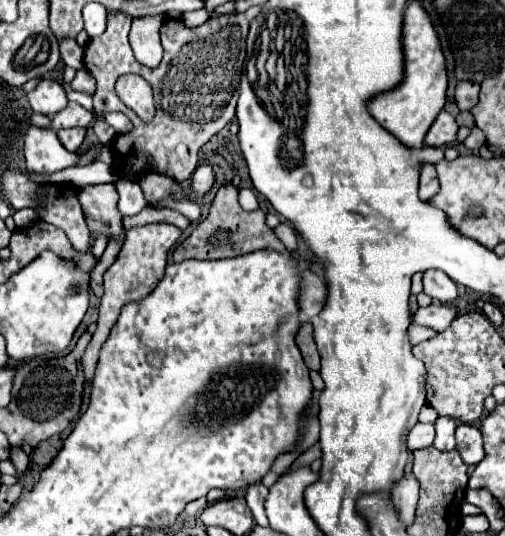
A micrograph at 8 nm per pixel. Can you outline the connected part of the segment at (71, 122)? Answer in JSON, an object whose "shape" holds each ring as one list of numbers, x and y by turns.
{"shape":[[68,102,68,106,64,108,64,110,60,110,60,112,56,112,54,116,52,116,52,128,54,130,62,130,62,128,76,128,76,126,82,126,82,128,86,128,86,126,90,126,92,124,92,120,94,120,94,114,92,112,88,112,88,110,84,110,80,104,76,104,76,102]]}

